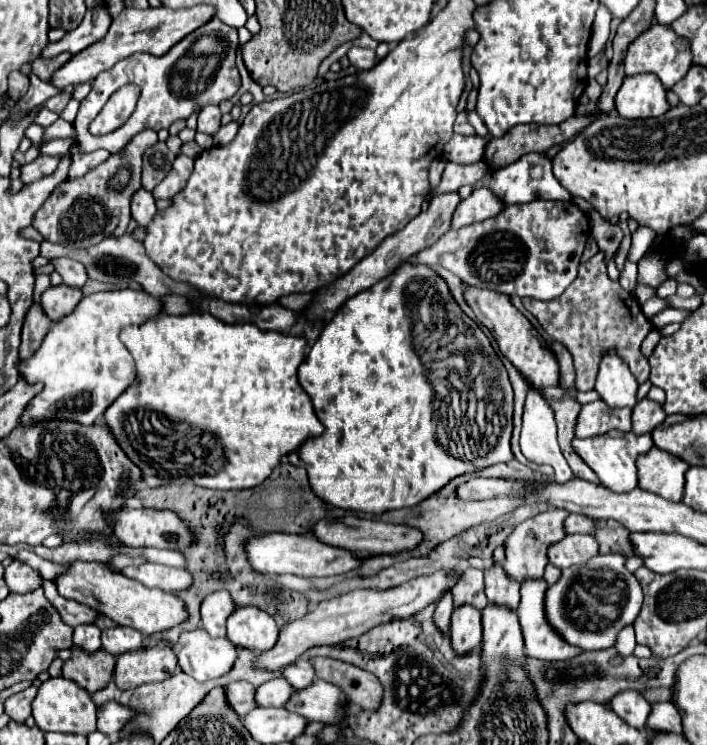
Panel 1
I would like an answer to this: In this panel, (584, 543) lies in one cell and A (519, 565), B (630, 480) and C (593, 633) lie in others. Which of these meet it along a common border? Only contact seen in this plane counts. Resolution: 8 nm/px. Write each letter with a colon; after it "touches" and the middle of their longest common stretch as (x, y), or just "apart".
A: touches (550, 545)
B: apart
C: touches (580, 563)

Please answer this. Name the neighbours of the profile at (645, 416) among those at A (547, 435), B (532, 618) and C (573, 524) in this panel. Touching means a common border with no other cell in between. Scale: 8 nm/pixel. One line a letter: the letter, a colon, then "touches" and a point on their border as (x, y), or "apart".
A: apart
B: apart
C: apart

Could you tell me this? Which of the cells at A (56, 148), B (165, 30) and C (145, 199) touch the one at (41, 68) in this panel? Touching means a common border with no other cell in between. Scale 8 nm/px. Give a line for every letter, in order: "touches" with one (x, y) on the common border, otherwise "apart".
A: apart
B: touches (59, 68)
C: apart

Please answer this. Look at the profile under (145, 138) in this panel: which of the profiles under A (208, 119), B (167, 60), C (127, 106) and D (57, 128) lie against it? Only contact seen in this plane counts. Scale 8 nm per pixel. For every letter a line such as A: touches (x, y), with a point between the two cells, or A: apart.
A: apart
B: touches (132, 139)
C: apart
D: apart

